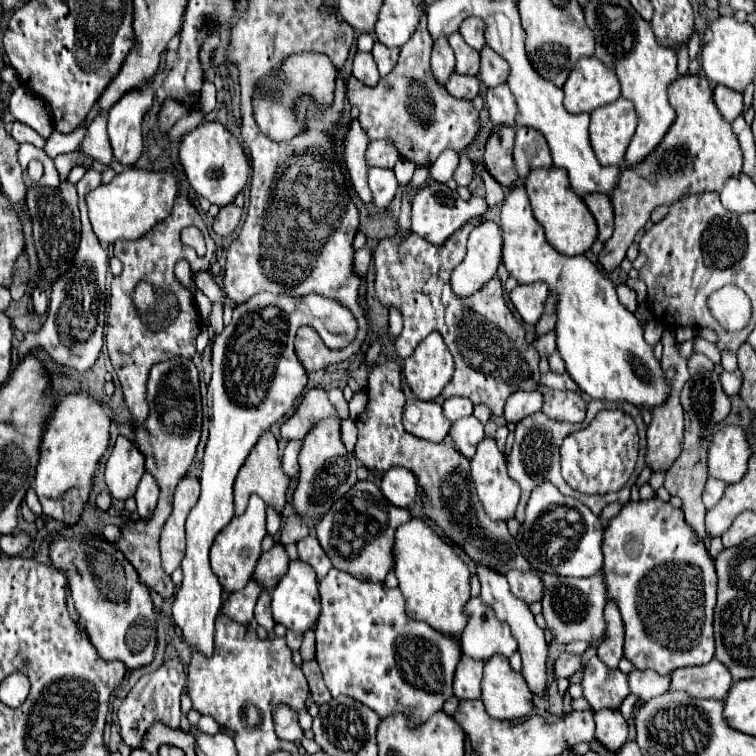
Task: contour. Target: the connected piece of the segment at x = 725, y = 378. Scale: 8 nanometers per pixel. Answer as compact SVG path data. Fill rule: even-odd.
M735 369L733 373L727 373L723 371L721 373L721 387L727 395L735 395L739 393L739 387L741 387L741 373Z

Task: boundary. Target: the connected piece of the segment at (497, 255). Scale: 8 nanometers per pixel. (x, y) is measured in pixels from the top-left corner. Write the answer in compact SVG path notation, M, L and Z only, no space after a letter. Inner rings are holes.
M491 219L481 221L467 239L467 255L461 267L451 275L451 287L457 295L467 297L481 289L497 271L501 259L503 239L499 225Z

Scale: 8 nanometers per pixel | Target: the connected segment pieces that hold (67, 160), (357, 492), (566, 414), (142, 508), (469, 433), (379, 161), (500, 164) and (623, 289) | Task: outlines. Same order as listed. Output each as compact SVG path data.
M69 153L69 154L61 154L53 159L54 165L60 175L61 180L67 178L68 174L72 170L72 168L76 165L76 163L83 158L88 158L89 156L83 153Z
M357 481L317 523L317 539L333 567L361 581L383 581L393 565L395 529L411 519L413 515L407 509L395 507L381 495L379 485L373 481Z
M547 391L543 395L547 403L547 415L555 421L579 423L585 417L585 401L571 391Z
M143 475L141 481L139 481L139 487L137 487L137 493L135 493L135 501L137 501L137 513L147 519L155 505L157 505L157 493L159 493L159 487L153 479L153 475Z
M475 417L459 419L457 423L453 423L453 427L449 431L449 439L453 441L455 449L459 453L463 453L467 459L473 459L475 447L483 437L485 437L483 423L479 419L475 419Z
M389 139L373 141L367 147L367 163L377 167L393 167L397 163L397 149L389 143Z
M495 127L485 143L485 167L487 171L505 187L515 185L519 179L513 167L513 141L515 129L513 127Z
M617 285L617 295L619 295L619 301L629 309L629 311L635 311L637 309L637 295L635 291L629 287L629 285Z

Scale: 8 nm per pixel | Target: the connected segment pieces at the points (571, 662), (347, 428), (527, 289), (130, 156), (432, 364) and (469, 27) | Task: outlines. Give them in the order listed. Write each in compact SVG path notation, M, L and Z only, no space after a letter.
M559 655L555 665L553 665L553 675L555 675L555 681L559 679L569 679L573 673L579 671L579 665L581 665L581 657L575 657L575 655Z
M345 419L341 423L341 441L347 447L347 451L355 449L355 441L357 441L357 427L353 419Z
M531 283L531 285L519 285L509 293L511 303L523 317L527 325L535 325L539 317L543 315L543 307L547 301L547 285L545 283Z
M149 87L141 91L129 91L109 111L109 141L113 157L123 165L133 165L143 153L141 123L145 113L153 105L153 93Z
M439 333L427 335L403 363L403 377L421 401L433 401L453 377L453 357Z
M469 17L469 19L465 19L465 21L461 23L459 33L463 35L463 39L465 39L467 45L471 45L473 49L481 51L481 47L485 45L483 29L485 29L485 25L481 23L481 19L477 19L477 17Z

